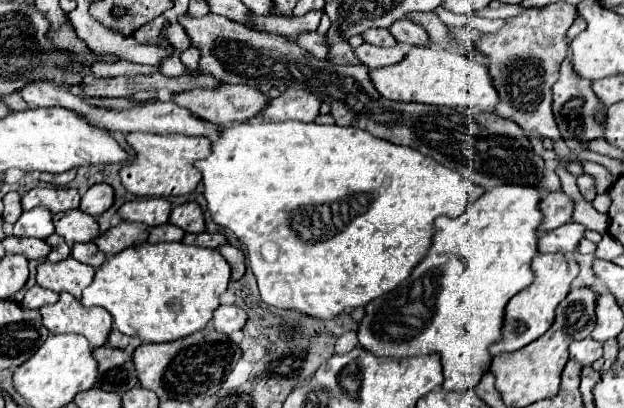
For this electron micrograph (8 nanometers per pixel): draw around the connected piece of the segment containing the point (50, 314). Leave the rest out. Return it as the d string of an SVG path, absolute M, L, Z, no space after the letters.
M66 292L60 294L56 304L42 306L40 314L44 318L44 326L52 334L82 334L92 348L104 346L112 330L110 314L104 308L86 308L78 298Z

